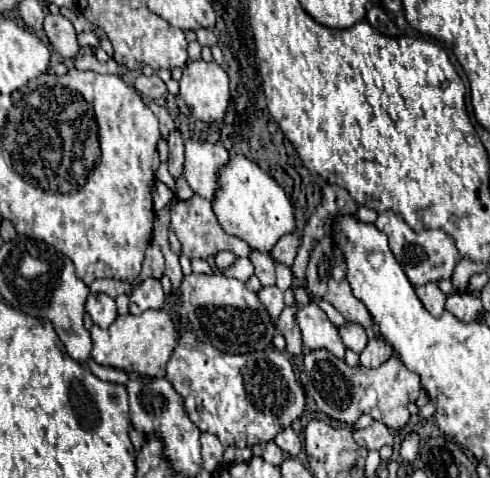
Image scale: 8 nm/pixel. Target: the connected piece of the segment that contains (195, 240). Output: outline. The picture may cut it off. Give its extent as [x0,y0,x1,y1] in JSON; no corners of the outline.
[171,194,249,260]

